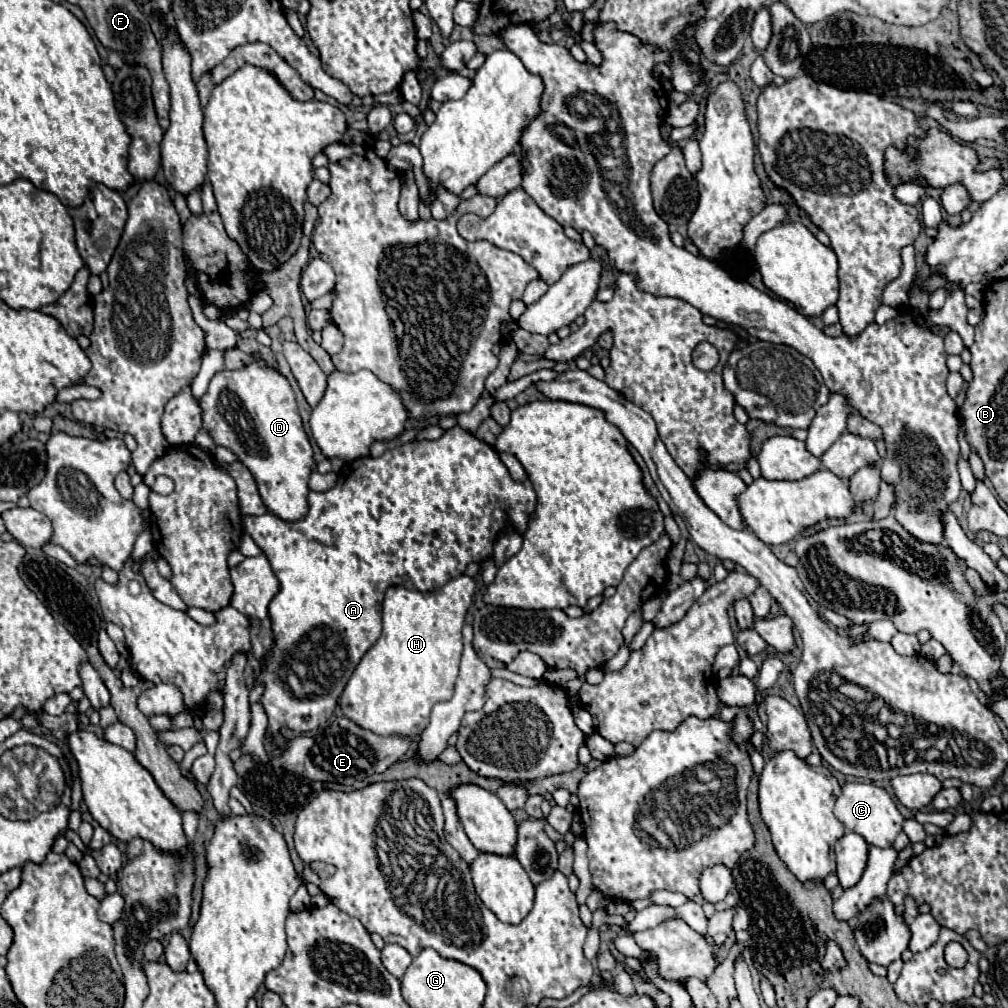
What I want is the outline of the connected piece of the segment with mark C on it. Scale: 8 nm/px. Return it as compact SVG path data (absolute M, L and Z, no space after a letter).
M852 781L842 785L842 793L836 799L834 815L844 823L848 831L862 835L870 845L876 847L892 845L896 835L902 831L902 823L904 823L904 817L896 809L894 799L882 787L876 787L874 783L862 783L862 781Z

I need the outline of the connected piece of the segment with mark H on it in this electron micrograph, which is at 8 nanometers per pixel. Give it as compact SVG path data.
M468 575L454 577L444 587L420 593L404 587L390 587L382 603L382 635L366 651L366 655L356 665L352 677L340 699L344 715L356 721L360 727L370 729L378 735L416 735L428 727L430 711L438 701L448 701L454 693L454 683L458 679L460 657L464 649L462 627L466 621L468 607L472 605L476 583Z

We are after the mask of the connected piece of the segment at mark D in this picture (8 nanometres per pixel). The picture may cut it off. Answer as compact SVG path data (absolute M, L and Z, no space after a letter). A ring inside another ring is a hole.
M254 357L254 363L240 371L216 373L200 405L204 405L202 427L212 435L216 445L232 449L250 469L266 509L282 521L304 519L308 513L308 477L314 459L286 377L268 367L266 361Z

